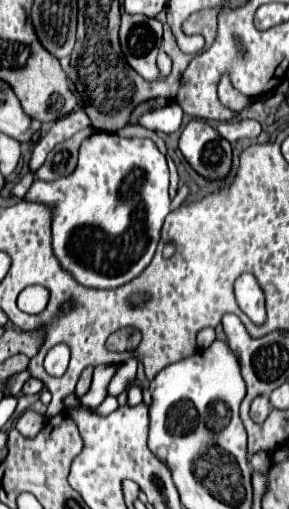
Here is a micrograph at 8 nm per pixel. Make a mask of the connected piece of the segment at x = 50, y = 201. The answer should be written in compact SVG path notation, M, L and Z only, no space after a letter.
M101 131L83 141L79 149L79 165L69 177L61 177L57 181L35 179L23 199L51 207L53 253L59 259L61 267L69 271L77 283L93 289L115 289L135 279L151 263L159 243L163 219L171 211L167 189L167 161L155 143L151 143L151 139L123 139Z

